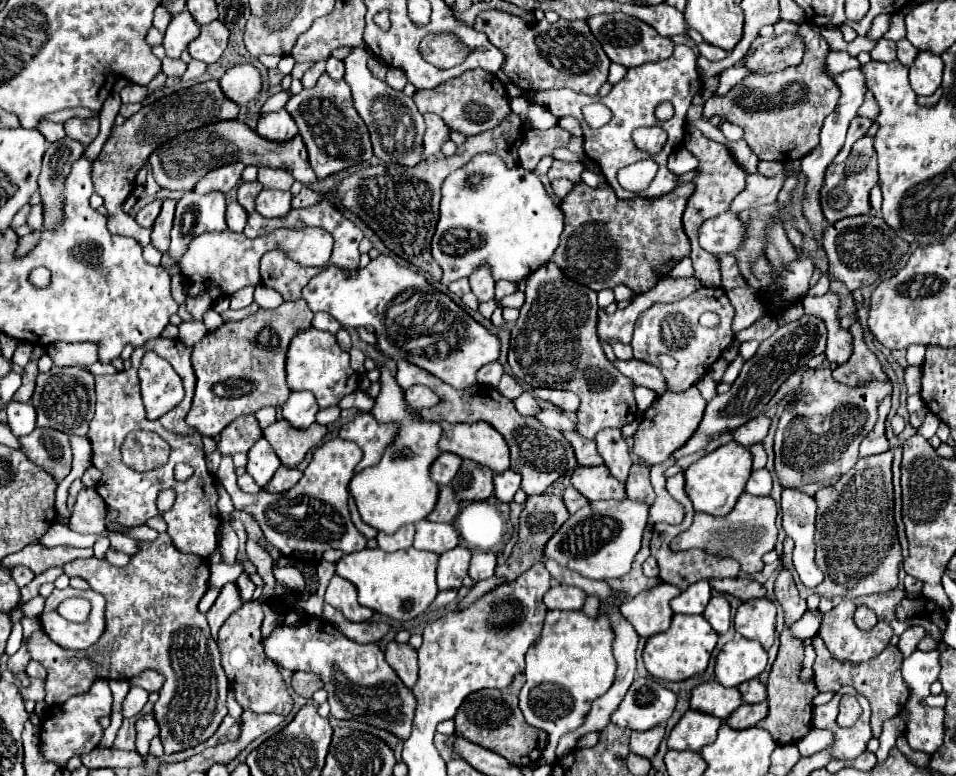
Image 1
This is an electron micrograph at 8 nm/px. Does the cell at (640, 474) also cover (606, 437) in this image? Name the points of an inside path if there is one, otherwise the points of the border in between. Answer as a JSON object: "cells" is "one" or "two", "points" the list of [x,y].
{"cells":"two","points":[[625,484],[626,480],[628,479],[631,467],[633,466],[633,463],[635,461]]}

